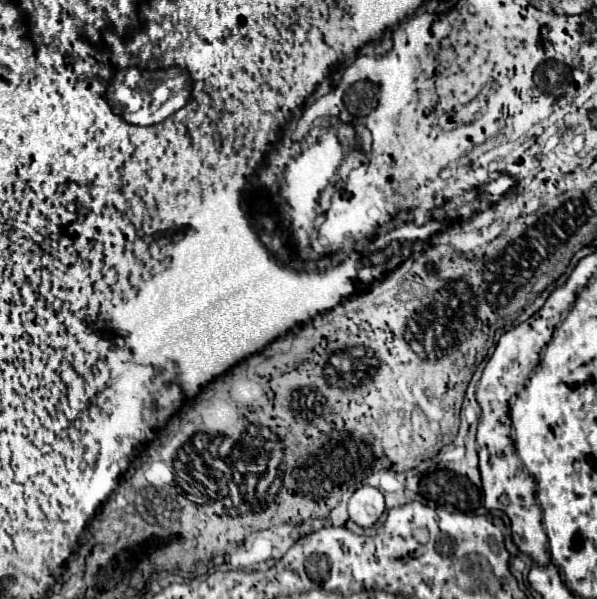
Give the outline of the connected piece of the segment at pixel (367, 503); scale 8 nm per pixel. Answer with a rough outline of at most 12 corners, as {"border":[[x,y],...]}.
{"border":[[364,485],[354,491],[348,515],[372,527],[384,513],[384,497]]}

